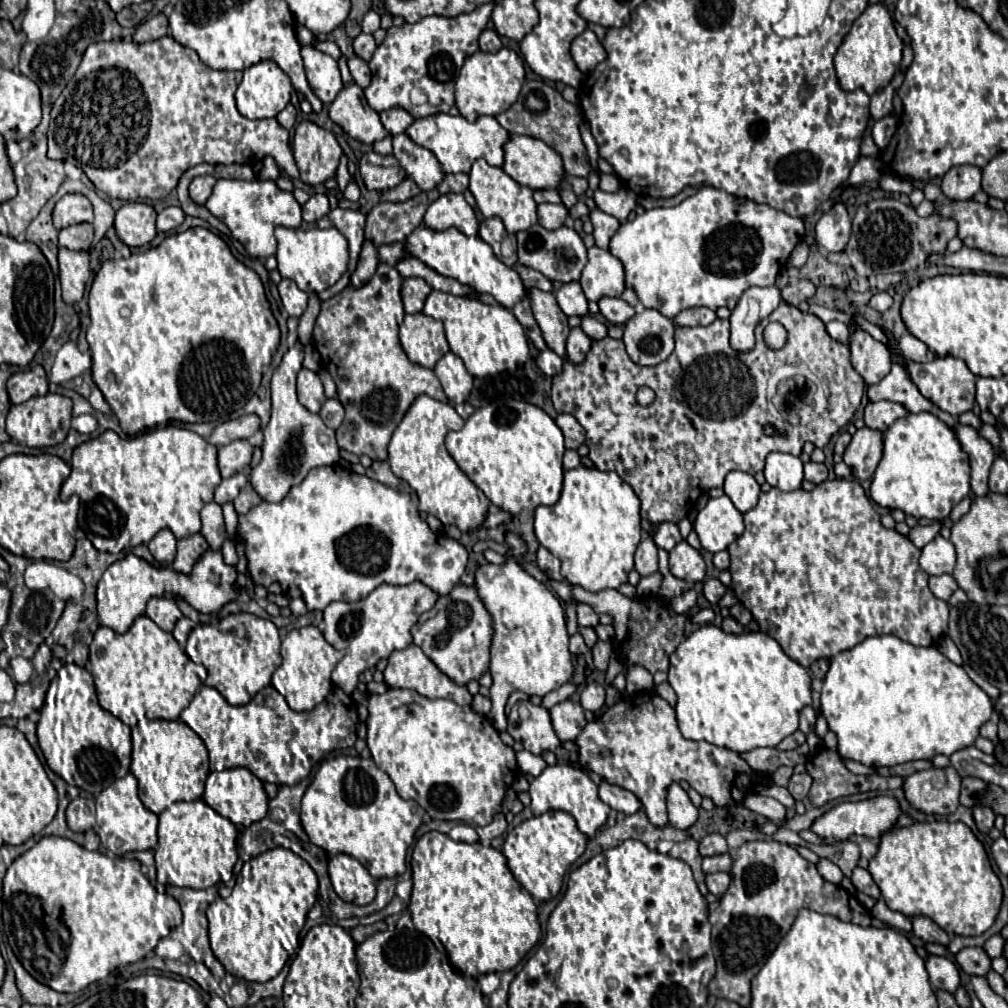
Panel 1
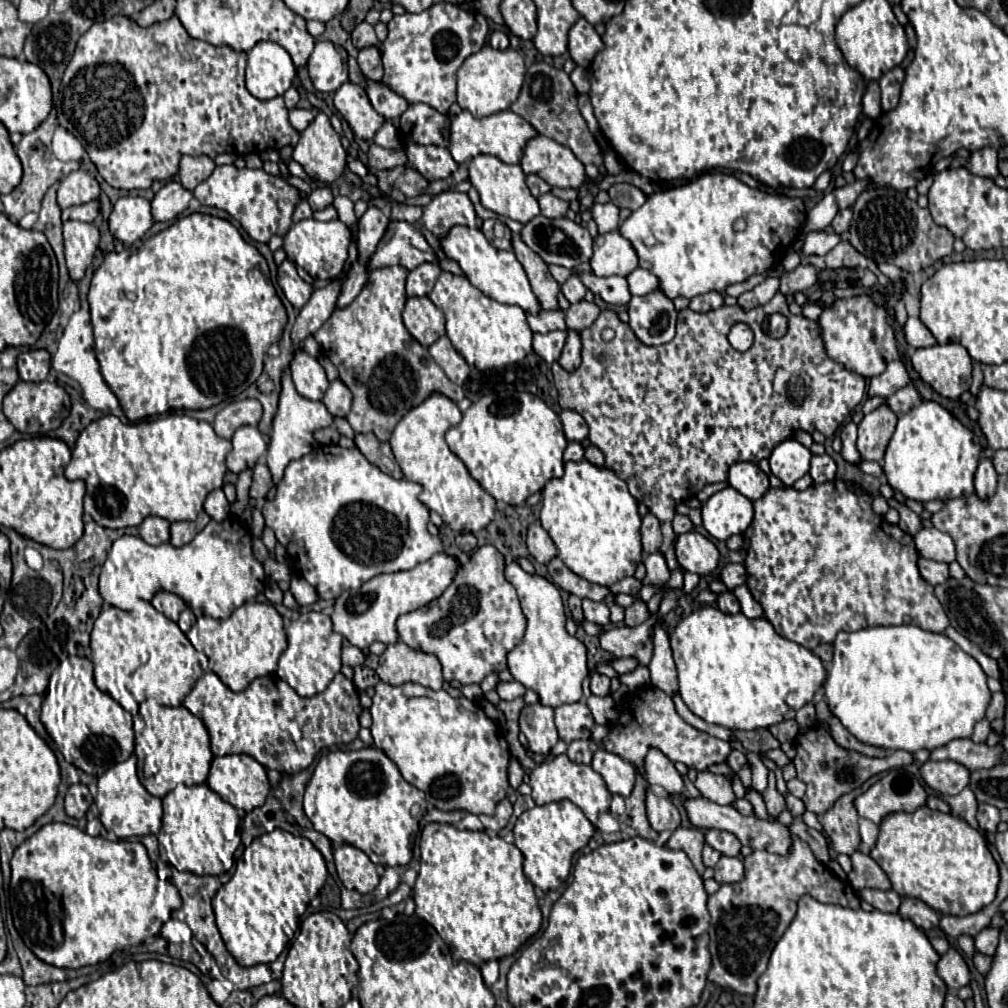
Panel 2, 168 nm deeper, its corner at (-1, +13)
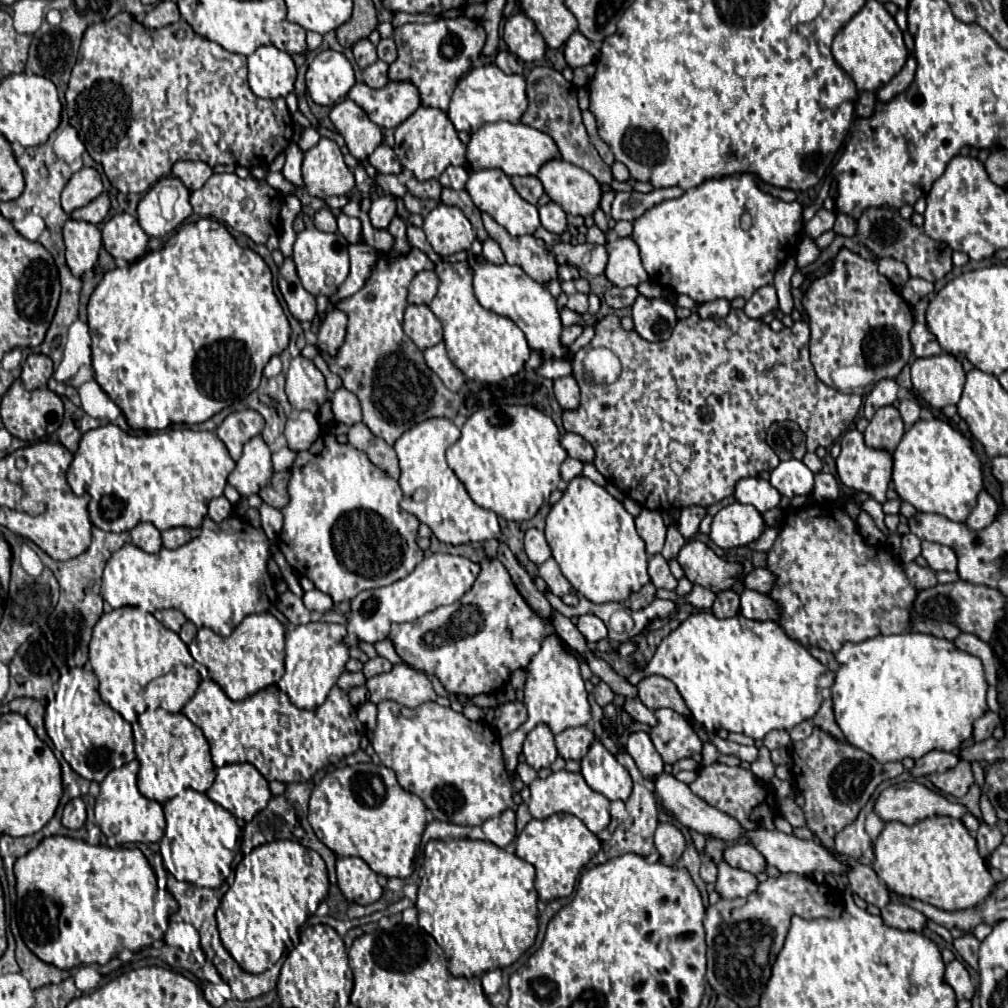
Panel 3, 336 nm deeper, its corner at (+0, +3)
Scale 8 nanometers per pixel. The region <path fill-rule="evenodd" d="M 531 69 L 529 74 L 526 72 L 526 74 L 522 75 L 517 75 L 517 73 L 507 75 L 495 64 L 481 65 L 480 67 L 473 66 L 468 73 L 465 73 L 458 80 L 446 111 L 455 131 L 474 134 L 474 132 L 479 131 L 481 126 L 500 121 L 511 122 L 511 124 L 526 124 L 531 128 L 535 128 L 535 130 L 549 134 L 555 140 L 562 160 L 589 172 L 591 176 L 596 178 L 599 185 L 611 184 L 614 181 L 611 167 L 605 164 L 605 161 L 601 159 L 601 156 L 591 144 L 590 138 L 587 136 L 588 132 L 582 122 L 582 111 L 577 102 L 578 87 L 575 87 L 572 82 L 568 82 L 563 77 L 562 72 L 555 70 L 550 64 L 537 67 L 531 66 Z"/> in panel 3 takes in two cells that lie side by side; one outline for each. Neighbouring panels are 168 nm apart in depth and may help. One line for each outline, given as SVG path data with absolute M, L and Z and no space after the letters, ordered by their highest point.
M490 64L489 66L473 66L468 73L460 77L451 95L446 113L455 131L474 134L485 124L500 121L520 124L527 107L525 74L507 75L497 65Z
M550 64L531 66L531 72L526 72L526 94L528 96L527 111L521 117L521 123L549 134L559 148L562 160L583 168L595 177L599 185L611 184L614 181L611 167L605 164L587 136L587 130L582 122L582 111L579 108L577 91L572 82L568 82L562 72L555 70Z

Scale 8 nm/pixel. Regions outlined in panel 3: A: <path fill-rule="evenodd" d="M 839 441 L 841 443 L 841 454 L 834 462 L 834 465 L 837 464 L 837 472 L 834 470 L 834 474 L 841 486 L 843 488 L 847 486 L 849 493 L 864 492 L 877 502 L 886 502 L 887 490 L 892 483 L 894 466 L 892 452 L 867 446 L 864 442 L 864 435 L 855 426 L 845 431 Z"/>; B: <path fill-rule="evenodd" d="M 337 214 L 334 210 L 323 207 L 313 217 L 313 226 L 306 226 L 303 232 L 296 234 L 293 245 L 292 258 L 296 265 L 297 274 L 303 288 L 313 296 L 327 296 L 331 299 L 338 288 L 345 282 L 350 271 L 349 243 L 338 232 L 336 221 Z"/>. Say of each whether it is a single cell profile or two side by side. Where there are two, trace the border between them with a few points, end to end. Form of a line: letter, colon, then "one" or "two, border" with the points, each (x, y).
A: one
B: two, border (313, 226), (322, 231), (337, 232)

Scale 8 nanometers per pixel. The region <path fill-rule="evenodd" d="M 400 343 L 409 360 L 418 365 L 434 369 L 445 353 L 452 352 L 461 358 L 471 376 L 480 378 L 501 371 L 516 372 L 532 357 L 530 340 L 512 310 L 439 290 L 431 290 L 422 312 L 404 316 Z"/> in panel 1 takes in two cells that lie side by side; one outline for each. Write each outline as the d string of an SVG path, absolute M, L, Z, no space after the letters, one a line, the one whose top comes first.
M431 290L425 300L424 315L443 322L450 352L460 357L473 377L490 377L501 371L518 371L532 357L531 343L512 310L499 304L485 304L474 297L462 297Z
M423 312L404 316L400 343L409 360L428 369L434 369L435 363L450 353L443 322Z

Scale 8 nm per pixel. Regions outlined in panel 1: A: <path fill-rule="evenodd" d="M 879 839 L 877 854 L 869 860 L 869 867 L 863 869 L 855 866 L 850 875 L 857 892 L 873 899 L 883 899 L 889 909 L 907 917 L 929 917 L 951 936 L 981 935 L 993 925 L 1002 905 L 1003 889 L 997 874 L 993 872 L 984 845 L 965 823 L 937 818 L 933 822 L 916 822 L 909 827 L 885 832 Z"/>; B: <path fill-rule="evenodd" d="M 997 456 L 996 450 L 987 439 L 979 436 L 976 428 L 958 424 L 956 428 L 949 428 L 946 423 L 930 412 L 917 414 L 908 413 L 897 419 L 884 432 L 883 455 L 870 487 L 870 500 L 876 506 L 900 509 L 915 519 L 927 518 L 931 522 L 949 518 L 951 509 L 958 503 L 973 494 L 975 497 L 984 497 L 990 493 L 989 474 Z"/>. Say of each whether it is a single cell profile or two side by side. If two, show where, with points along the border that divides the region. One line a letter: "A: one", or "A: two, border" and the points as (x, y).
A: two, border (867, 868), (880, 890), (881, 897)
B: two, border (953, 429), (968, 457), (970, 467), (969, 484), (972, 493)

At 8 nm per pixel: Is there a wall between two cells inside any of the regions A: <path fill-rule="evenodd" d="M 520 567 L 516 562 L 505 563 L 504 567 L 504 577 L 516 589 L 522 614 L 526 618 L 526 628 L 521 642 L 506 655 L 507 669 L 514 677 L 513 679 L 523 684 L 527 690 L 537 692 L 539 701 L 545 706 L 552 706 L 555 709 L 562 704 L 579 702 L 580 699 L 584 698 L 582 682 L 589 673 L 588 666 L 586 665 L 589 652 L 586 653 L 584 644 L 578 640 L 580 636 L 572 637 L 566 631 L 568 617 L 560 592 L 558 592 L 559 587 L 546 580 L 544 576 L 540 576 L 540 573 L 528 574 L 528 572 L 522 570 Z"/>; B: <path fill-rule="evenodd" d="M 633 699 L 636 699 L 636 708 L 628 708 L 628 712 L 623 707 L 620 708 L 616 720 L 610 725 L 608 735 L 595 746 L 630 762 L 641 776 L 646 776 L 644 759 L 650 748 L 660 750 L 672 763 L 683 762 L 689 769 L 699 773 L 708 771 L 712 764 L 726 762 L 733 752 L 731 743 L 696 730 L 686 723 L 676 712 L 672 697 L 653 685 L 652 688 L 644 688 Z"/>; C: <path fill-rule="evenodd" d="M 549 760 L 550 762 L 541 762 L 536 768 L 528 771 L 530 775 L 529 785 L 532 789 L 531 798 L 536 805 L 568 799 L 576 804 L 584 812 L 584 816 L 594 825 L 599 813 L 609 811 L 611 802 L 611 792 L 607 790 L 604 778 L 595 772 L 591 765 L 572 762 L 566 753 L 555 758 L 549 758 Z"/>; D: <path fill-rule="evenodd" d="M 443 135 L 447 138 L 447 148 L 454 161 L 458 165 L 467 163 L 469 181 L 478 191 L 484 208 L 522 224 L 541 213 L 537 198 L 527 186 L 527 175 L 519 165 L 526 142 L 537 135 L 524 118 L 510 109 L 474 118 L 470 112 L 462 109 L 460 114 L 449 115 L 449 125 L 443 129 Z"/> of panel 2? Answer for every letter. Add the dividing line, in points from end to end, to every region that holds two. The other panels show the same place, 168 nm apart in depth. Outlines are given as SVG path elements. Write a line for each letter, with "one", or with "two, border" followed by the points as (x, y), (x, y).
A: one
B: one
C: one
D: two, border (467, 163), (475, 155), (487, 153), (495, 155), (506, 163), (518, 164)

